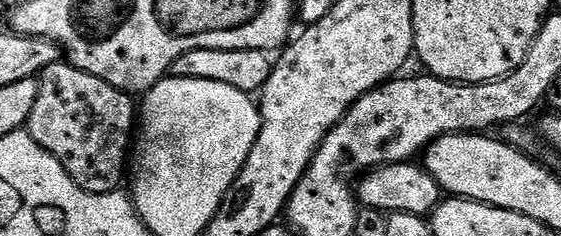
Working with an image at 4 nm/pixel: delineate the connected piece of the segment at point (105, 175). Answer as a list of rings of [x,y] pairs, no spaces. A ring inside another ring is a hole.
[[[66,61],[49,65],[37,78],[37,102],[25,128],[33,141],[61,161],[61,169],[69,173],[82,191],[104,195],[120,190],[125,183],[133,132],[137,127],[136,100],[134,103],[128,92]]]

